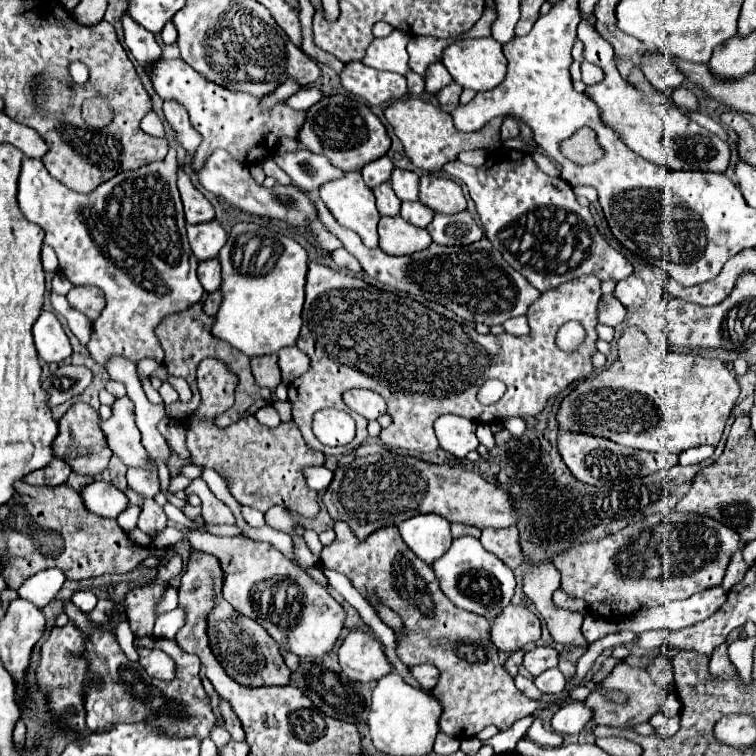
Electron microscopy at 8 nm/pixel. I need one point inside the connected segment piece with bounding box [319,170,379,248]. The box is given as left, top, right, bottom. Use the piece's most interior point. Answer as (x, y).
(353, 205)

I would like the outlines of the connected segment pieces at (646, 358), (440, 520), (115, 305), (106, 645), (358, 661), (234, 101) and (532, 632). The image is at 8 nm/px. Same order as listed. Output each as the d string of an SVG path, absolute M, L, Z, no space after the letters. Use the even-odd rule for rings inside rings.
M627 326L623 330L617 348L619 348L617 360L609 368L601 370L595 378L581 380L569 392L569 396L563 398L557 412L557 424L561 432L579 432L607 438L611 442L635 450L671 454L681 454L691 446L719 444L725 430L725 422L731 416L735 400L739 398L737 376L727 370L723 360L693 354L661 352L647 340L643 330L639 330L637 326Z
M417 514L409 520L403 520L397 528L405 544L427 564L443 556L453 540L449 522L439 514Z
M173 140L169 142L169 154L161 162L153 162L151 166L143 166L137 170L121 172L93 192L81 194L65 184L57 182L39 158L23 158L21 176L19 176L19 208L23 216L45 230L45 240L59 258L61 274L75 286L93 284L103 290L107 298L107 308L93 322L95 332L87 344L89 354L95 362L105 364L105 360L113 354L125 356L131 362L139 362L143 358L153 358L163 362L163 348L155 338L155 326L173 312L185 310L191 304L199 302L203 296L203 286L197 278L197 260L187 242L185 234L185 216L177 190L177 158ZM111 238L123 250L123 260L115 262L111 258ZM145 254L147 254L147 288L145 288Z
M71 600L63 602L63 610L69 616L69 620L75 624L75 628L79 628L79 632L87 638L83 656L87 660L89 672L93 676L97 676L97 678L87 680L85 688L83 688L83 704L87 710L87 728L91 732L107 730L117 722L147 720L147 724L163 730L165 734L183 734L183 736L199 736L199 738L209 736L211 728L215 726L215 714L213 714L213 710L209 706L209 698L201 686L199 658L179 650L179 646L175 646L175 640L165 640L165 638L155 638L155 636L135 638L135 648L139 648L139 646L159 648L169 658L173 658L173 662L177 666L177 674L169 682L151 678L143 670L141 664L125 658L123 650L119 648L115 634L111 630L99 628Z
M363 630L347 634L339 648L339 664L353 682L373 682L391 672L381 642Z
M181 58L155 60L149 66L149 78L153 82L155 92L163 100L175 98L177 102L183 102L183 106L189 112L191 126L201 134L201 144L199 144L193 164L191 164L193 170L203 166L205 158L217 148L227 150L235 160L239 160L243 164L251 164L255 160L269 158L269 154L275 152L279 138L283 138L283 136L297 138L297 130L305 118L305 112L291 110L283 102L279 102L279 106L275 106L273 110L261 112L259 100L255 96L245 94L245 92L233 92L233 90L221 88L213 82L207 82L207 78L203 78L199 72L191 70L191 66L187 66Z
M509 604L491 624L491 642L503 652L515 652L539 638L539 618L527 606Z

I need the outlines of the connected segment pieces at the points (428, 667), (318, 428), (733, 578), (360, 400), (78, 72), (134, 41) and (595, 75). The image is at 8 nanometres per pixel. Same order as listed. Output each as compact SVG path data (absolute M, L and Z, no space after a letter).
M419 664L419 666L413 666L411 668L413 676L419 680L419 684L423 688L433 688L439 680L439 670L433 666L433 664Z
M325 408L315 414L312 430L327 446L345 446L355 436L355 422L347 412Z
M737 550L737 554L733 556L733 560L731 560L731 564L729 564L729 570L727 570L725 578L723 578L721 588L723 588L723 590L729 590L729 588L735 586L737 582L741 582L743 576L745 576L745 572L747 572L747 568L749 568L749 566L743 562L741 550Z
M349 390L347 394L343 394L343 400L351 410L355 410L367 420L377 420L387 410L385 398L371 390Z
M71 62L69 64L69 74L75 84L85 84L89 80L89 68L83 62Z
M123 12L121 24L125 32L125 44L141 66L147 68L155 58L161 58L161 48L155 42L155 36L149 30L145 30L141 24L137 24L129 16L129 12Z
M583 62L581 64L581 72L583 72L583 82L585 84L595 84L603 80L603 70L591 62Z

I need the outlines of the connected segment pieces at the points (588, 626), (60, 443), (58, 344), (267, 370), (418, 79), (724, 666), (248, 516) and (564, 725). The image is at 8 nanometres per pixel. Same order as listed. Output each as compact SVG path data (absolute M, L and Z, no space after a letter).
M587 614L587 616L585 616L583 626L581 626L581 632L583 632L583 636L585 636L585 640L587 640L587 642L595 642L595 640L599 640L601 636L609 634L611 630L619 630L619 626L617 626L617 624L613 624L613 622L599 620L599 618L591 616L591 614Z
M87 402L73 404L59 420L59 434L53 440L53 456L67 462L71 470L81 476L95 476L107 468L109 458L113 454L111 450L107 450L107 444L103 442L103 432L99 428L99 414Z
M41 312L33 326L33 336L43 362L63 362L71 356L69 338L53 312Z
M251 358L251 370L259 386L275 390L281 384L281 370L277 366L277 358Z
M409 72L409 74L407 74L407 84L409 84L409 94L419 96L419 94L425 90L425 80L423 80L423 76L419 76L419 74L415 74L415 72Z
M723 643L719 646L719 650L715 650L715 654L711 656L711 674L719 674L719 678L727 678L735 674L735 666L731 664L727 656L727 648L728 645Z
M241 506L244 520L252 527L260 528L266 524L264 513L248 506Z
M567 702L555 712L551 726L561 734L579 734L589 720L593 720L593 710L585 702Z

